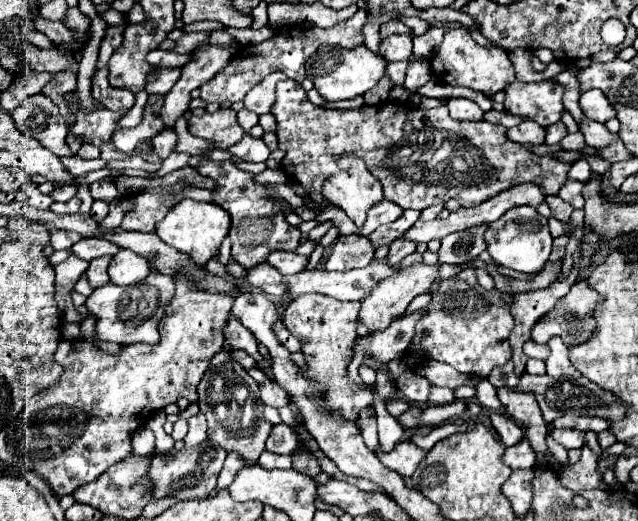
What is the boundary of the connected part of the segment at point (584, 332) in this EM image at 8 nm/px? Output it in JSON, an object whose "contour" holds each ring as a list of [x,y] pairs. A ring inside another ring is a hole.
{"contour":[[[578,281],[576,285],[572,285],[568,295],[564,295],[556,303],[556,307],[548,315],[544,315],[544,319],[540,319],[540,323],[536,323],[536,327],[532,329],[532,339],[536,343],[548,343],[552,337],[560,335],[568,347],[586,343],[592,337],[592,333],[596,331],[596,321],[592,317],[592,311],[600,303],[600,299],[602,297],[596,291],[592,291],[588,281]]]}

